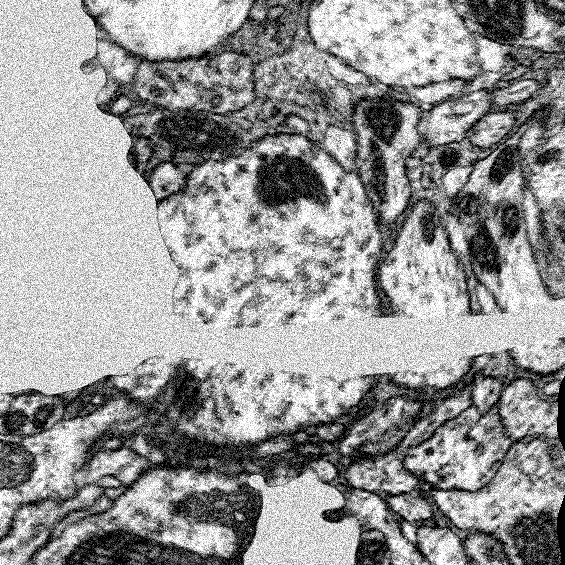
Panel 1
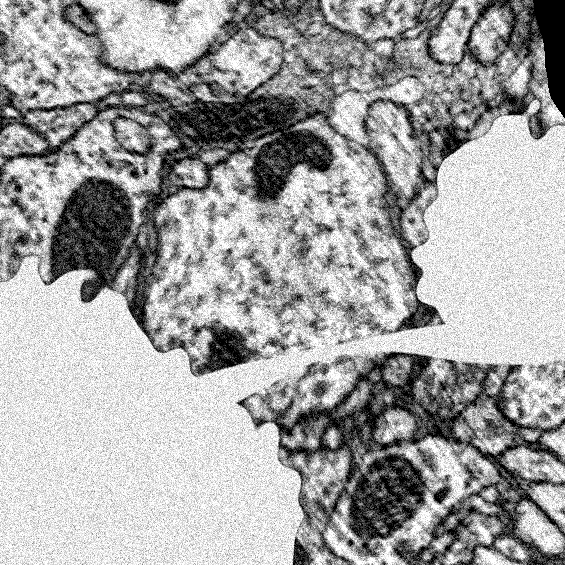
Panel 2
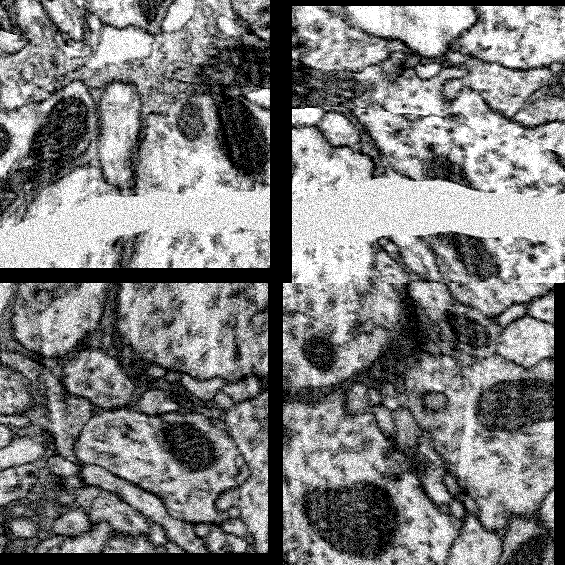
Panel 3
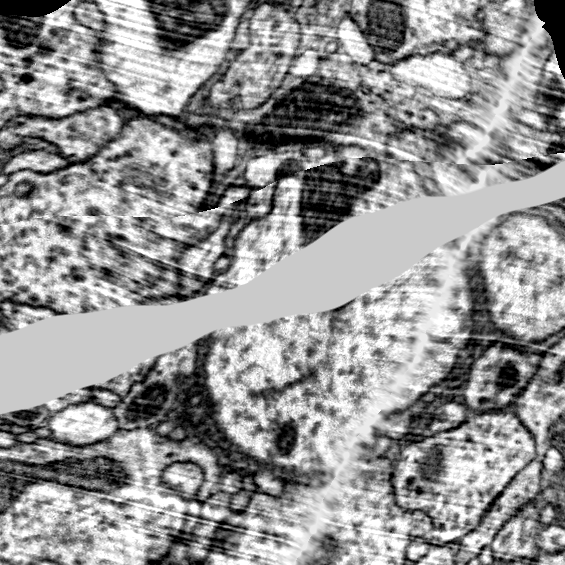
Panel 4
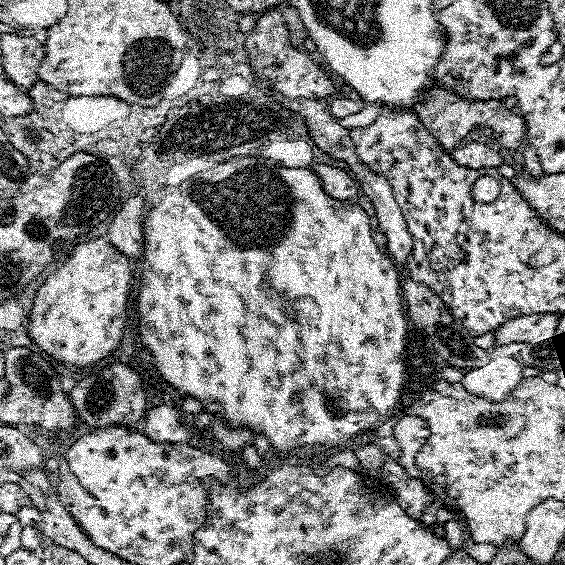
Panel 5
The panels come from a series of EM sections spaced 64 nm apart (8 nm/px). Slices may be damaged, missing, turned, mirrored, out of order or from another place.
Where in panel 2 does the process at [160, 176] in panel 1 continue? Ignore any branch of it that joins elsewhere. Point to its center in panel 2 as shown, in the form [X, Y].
[189, 173]

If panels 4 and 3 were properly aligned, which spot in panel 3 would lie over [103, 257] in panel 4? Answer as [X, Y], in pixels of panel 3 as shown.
[486, 250]

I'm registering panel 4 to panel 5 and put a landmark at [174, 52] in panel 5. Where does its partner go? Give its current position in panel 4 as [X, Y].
[364, 15]

